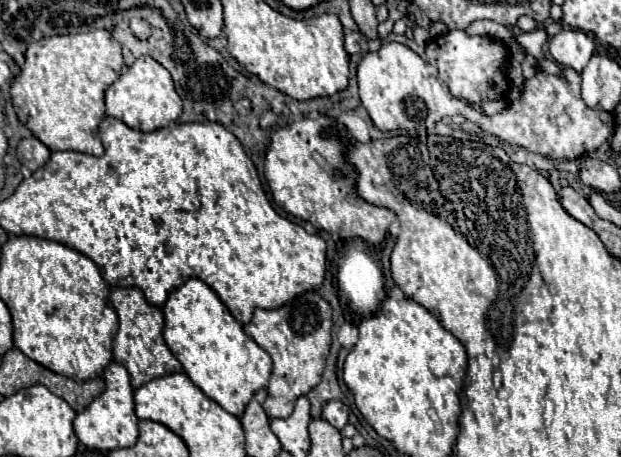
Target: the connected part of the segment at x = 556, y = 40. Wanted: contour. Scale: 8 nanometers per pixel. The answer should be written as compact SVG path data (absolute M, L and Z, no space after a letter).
M564 29L550 39L550 53L558 65L572 67L580 73L594 55L594 39L584 31Z

